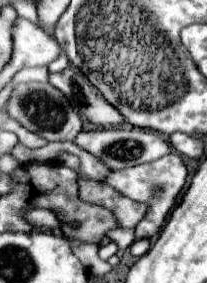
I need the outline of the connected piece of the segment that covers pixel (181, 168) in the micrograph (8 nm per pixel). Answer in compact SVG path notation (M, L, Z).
M172 152L170 156L164 156L164 158L148 162L148 164L140 164L140 166L110 172L106 182L112 188L116 188L120 194L128 196L128 198L146 200L148 212L136 226L136 238L152 238L160 230L160 226L164 224L164 218L168 216L170 208L174 206L176 196L178 196L178 192L182 190L182 186L186 182L186 176L188 176L188 172L186 172L186 166L184 166L182 158L176 152Z

